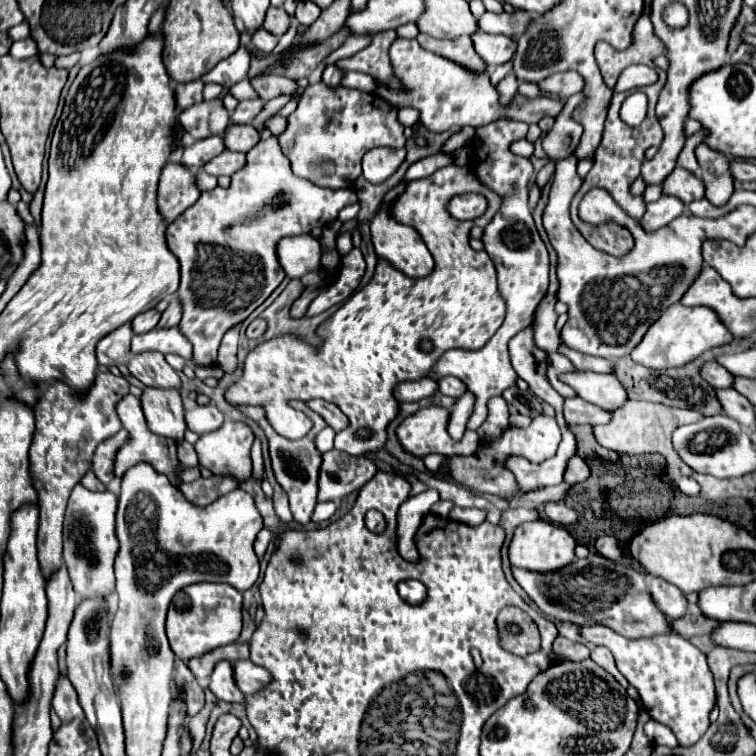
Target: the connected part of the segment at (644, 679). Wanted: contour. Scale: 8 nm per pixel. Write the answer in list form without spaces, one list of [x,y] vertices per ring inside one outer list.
[[[581,625],[579,635],[593,645],[605,645],[611,649],[619,671],[639,691],[649,715],[667,725],[679,745],[691,745],[709,727],[709,713],[715,707],[713,675],[707,667],[707,657],[679,635],[653,637],[653,639],[627,639],[605,625]]]

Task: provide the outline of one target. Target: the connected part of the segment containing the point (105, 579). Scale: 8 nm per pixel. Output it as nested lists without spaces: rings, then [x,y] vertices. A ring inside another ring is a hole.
[[[81,485],[73,487],[65,525],[63,525],[63,559],[69,569],[69,577],[79,599],[87,597],[109,597],[115,587],[113,559],[117,555],[117,537],[115,537],[115,511],[117,497],[109,493],[93,493]]]

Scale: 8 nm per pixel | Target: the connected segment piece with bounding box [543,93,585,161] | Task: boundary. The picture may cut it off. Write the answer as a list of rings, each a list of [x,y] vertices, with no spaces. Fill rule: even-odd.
[[[577,93],[577,95],[569,97],[565,109],[555,119],[553,129],[543,137],[543,149],[549,155],[549,159],[553,159],[553,161],[563,159],[577,149],[583,127],[581,127],[581,123],[577,123],[573,119],[573,111],[581,103],[585,103],[585,93]]]

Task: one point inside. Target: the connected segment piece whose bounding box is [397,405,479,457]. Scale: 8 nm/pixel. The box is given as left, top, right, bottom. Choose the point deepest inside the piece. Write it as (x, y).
(425, 432)

